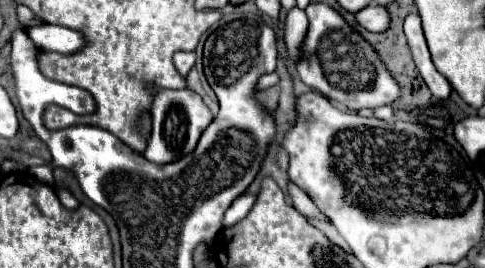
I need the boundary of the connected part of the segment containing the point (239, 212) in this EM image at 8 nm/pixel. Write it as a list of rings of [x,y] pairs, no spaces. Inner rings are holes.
[[[241,194],[239,198],[235,198],[233,204],[231,204],[231,206],[227,208],[227,212],[225,212],[223,226],[233,226],[233,224],[237,224],[239,220],[243,220],[243,218],[249,214],[249,210],[253,208],[255,198],[257,198],[257,194]]]

